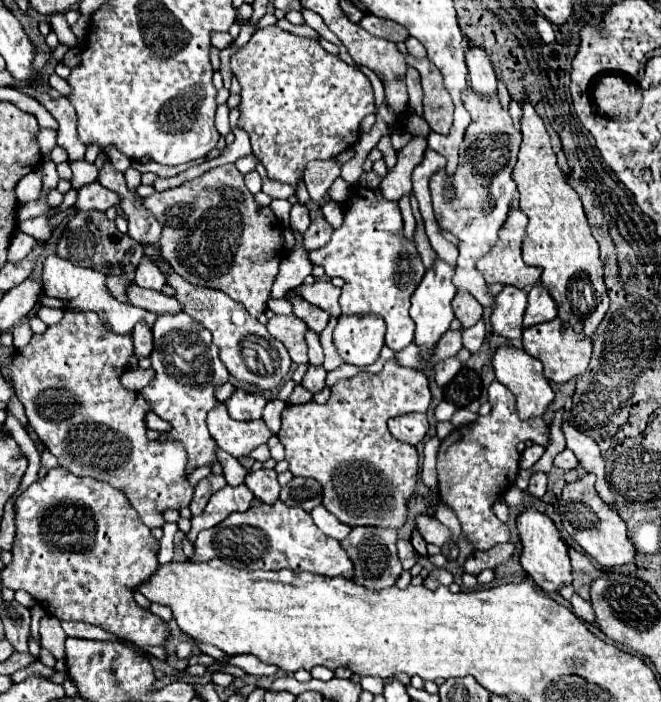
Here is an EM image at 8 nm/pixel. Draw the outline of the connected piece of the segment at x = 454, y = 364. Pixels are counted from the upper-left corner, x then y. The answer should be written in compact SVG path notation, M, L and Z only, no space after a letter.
M455 356L439 362L433 368L433 380L435 380L435 384L437 386L447 386L455 378L455 374L459 372L459 368L461 368L461 362Z

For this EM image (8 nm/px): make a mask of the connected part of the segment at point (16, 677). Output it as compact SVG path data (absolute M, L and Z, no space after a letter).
M35 660L35 662L31 662L29 666L17 670L15 674L11 674L11 680L13 680L13 682L21 682L21 680L25 680L25 678L29 678L29 676L51 676L53 672L55 672L55 670L43 666L39 660Z

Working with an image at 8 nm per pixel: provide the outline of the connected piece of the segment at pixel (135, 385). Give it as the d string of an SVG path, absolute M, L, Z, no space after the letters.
M127 370L125 374L121 374L121 386L125 386L127 390L133 390L133 392L139 392L141 388L145 388L151 380L151 372L153 370Z

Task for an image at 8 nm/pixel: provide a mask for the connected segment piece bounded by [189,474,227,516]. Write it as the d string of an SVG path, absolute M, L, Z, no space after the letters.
M211 474L211 476L203 478L203 480L195 486L195 494L193 494L193 500L191 500L191 504L189 504L191 514L193 514L193 516L199 516L199 514L205 510L209 498L211 498L217 490L221 490L225 484L227 484L227 482L225 482L223 476Z

